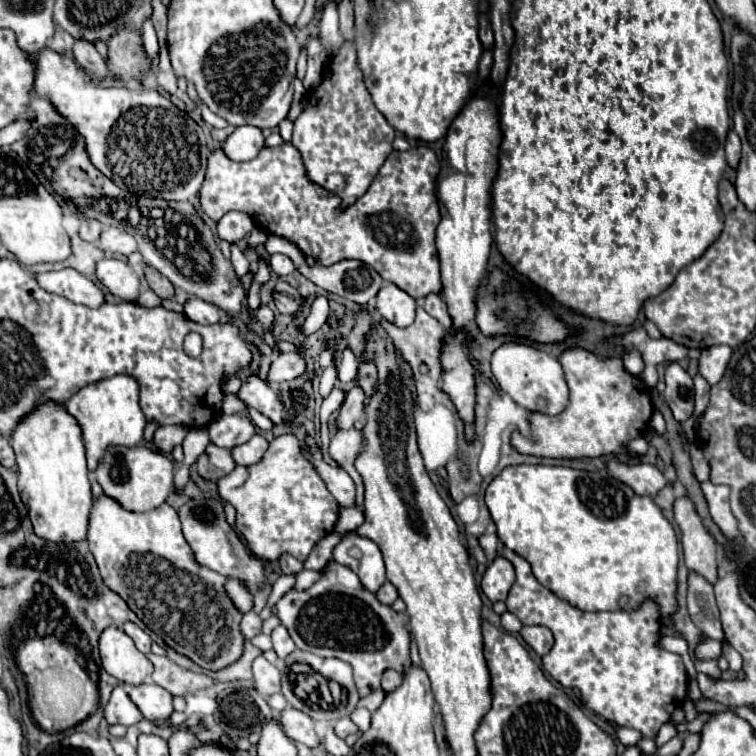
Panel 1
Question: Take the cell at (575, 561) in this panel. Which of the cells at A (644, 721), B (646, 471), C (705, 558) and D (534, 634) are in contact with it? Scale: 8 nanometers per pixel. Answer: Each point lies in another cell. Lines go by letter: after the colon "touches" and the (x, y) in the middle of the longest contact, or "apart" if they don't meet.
A: touches (572, 604)
B: touches (628, 486)
C: touches (677, 531)
D: apart

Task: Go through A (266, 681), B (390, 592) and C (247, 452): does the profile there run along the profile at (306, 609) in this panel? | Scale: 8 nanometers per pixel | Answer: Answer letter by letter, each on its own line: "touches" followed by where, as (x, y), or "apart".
A: apart
B: touches (380, 601)
C: apart

